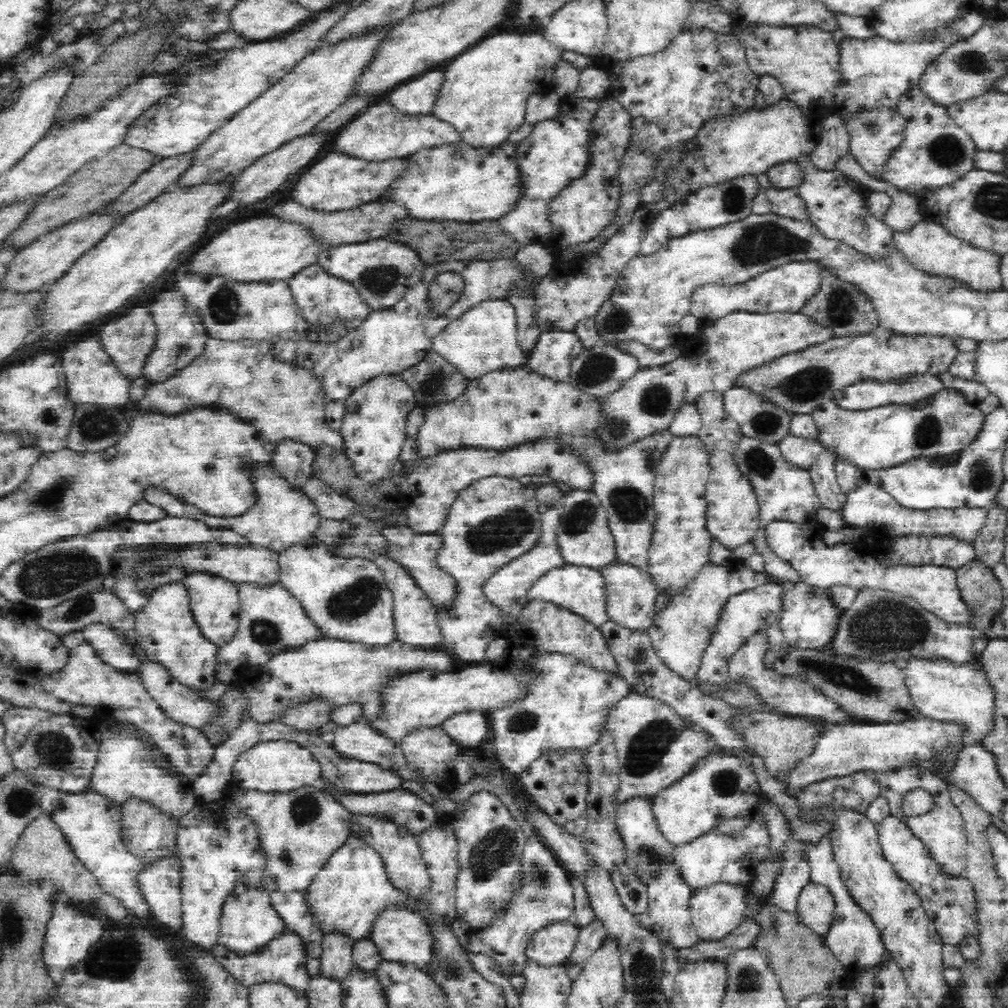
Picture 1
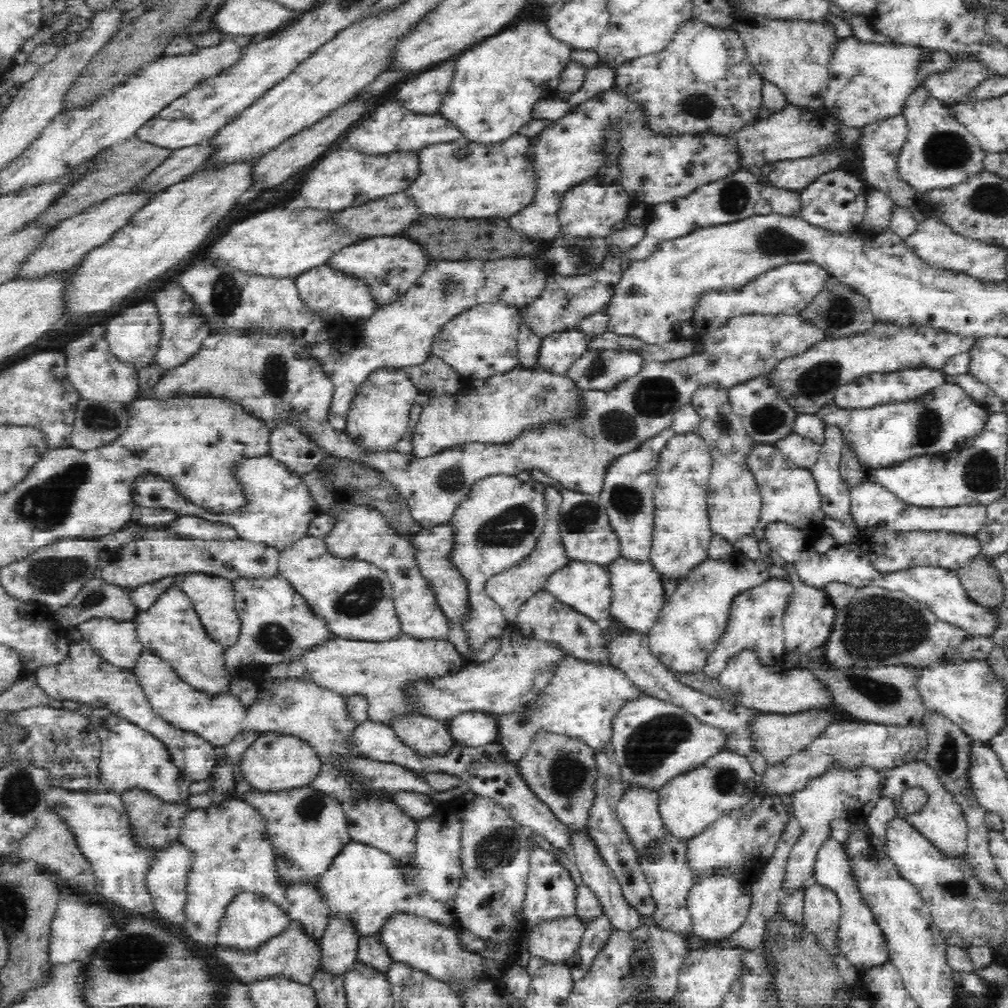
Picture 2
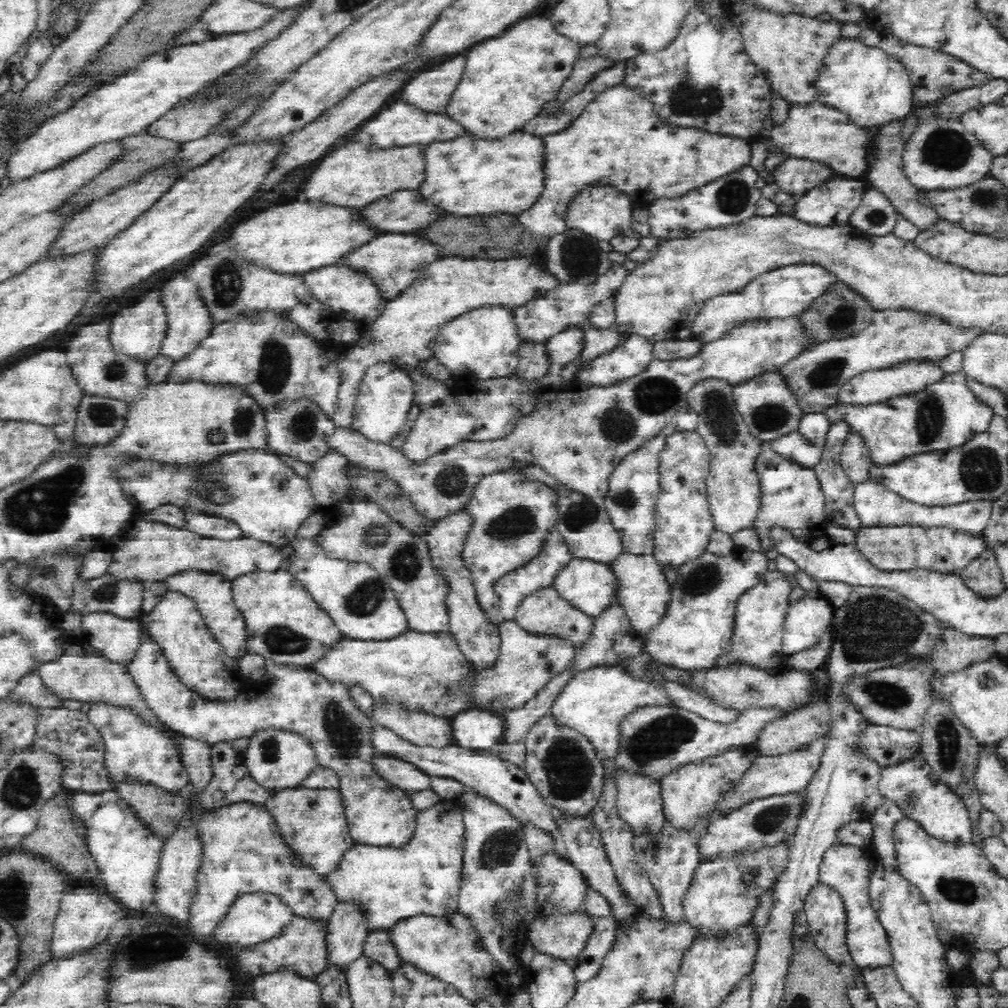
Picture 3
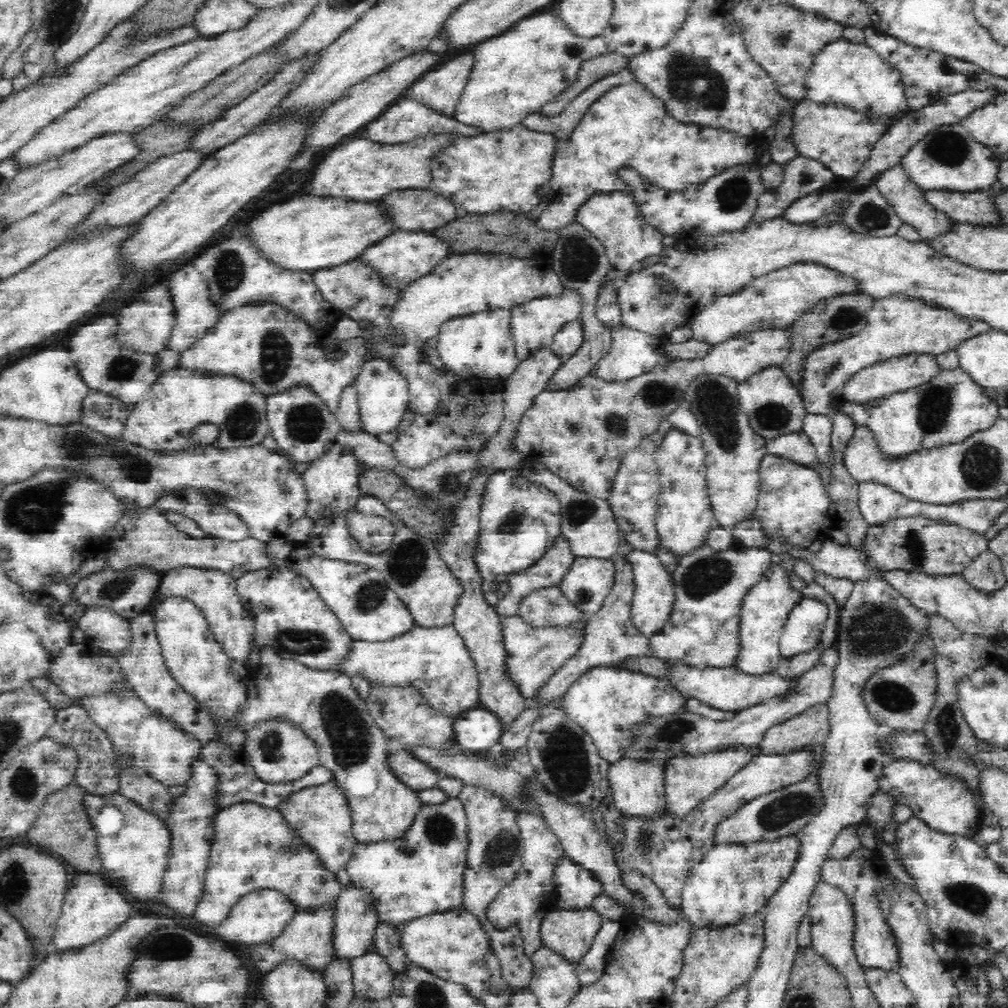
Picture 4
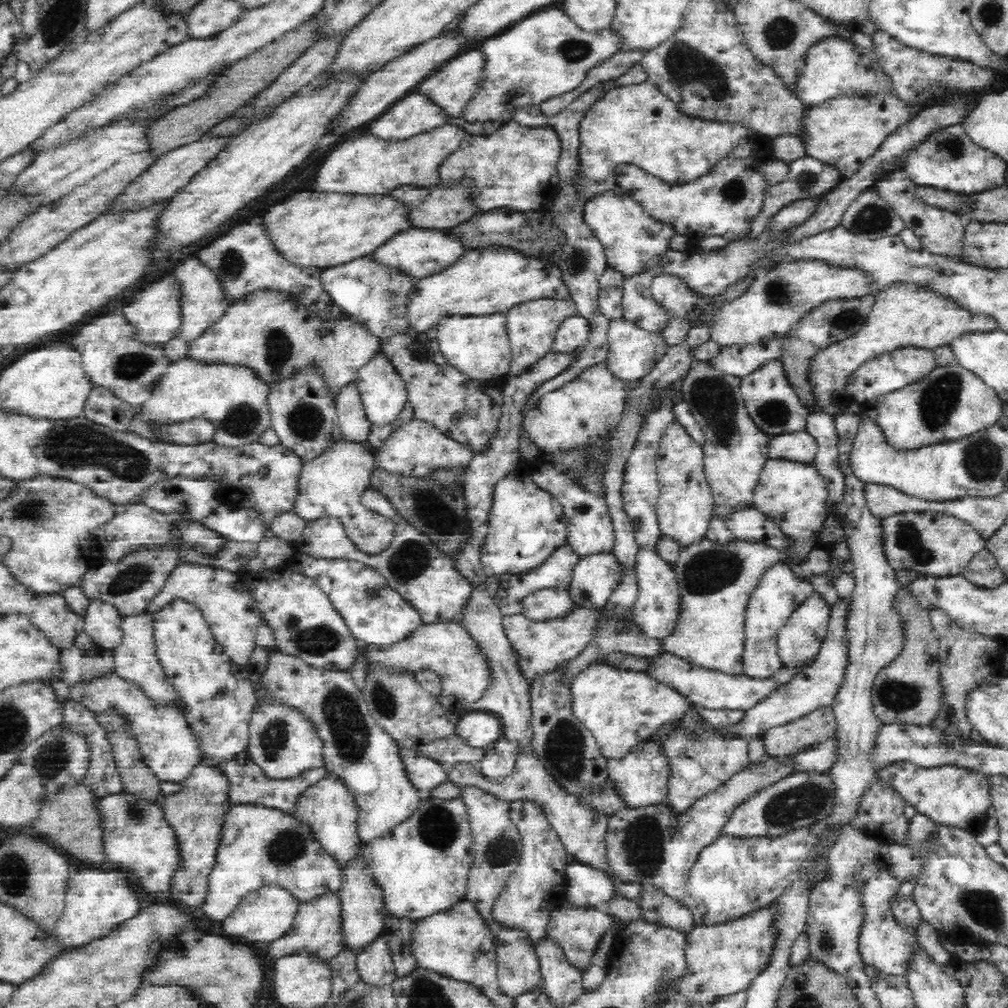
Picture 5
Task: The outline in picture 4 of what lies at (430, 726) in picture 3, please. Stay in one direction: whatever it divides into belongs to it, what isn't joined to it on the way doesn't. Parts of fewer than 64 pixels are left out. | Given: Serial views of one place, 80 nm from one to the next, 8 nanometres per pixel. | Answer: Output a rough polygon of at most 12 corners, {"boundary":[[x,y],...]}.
{"boundary":[[370,689],[367,711],[400,742],[444,747],[454,716],[410,691]]}

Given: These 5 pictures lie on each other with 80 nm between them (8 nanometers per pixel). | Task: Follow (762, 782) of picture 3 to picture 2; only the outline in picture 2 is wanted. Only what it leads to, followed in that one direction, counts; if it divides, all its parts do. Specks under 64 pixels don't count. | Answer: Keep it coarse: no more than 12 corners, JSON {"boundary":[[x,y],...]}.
{"boundary":[[832,720],[763,778],[792,794],[830,771],[924,761],[922,722]]}

